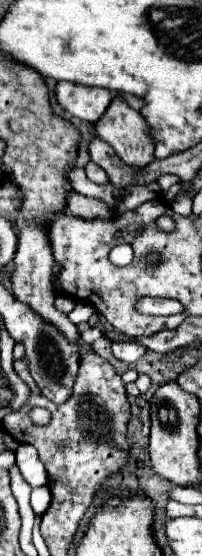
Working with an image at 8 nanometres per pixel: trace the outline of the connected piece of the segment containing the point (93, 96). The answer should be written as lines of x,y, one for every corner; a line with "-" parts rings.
58,82
54,92
58,104
66,112
92,124
106,112
112,100
112,94
106,88
90,88
74,82

